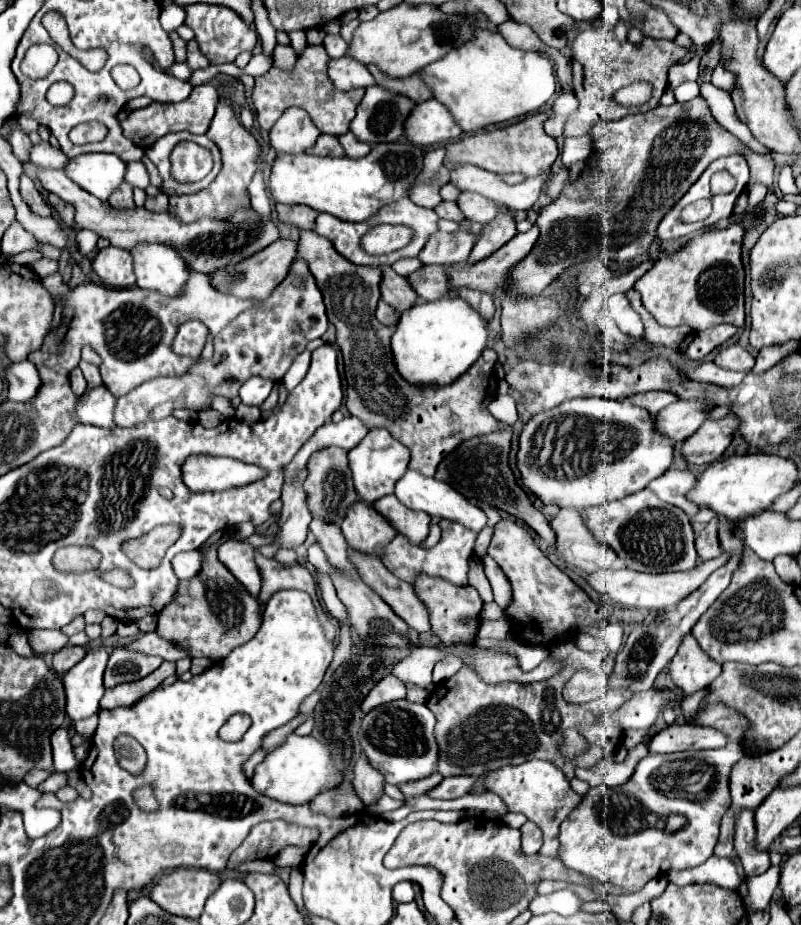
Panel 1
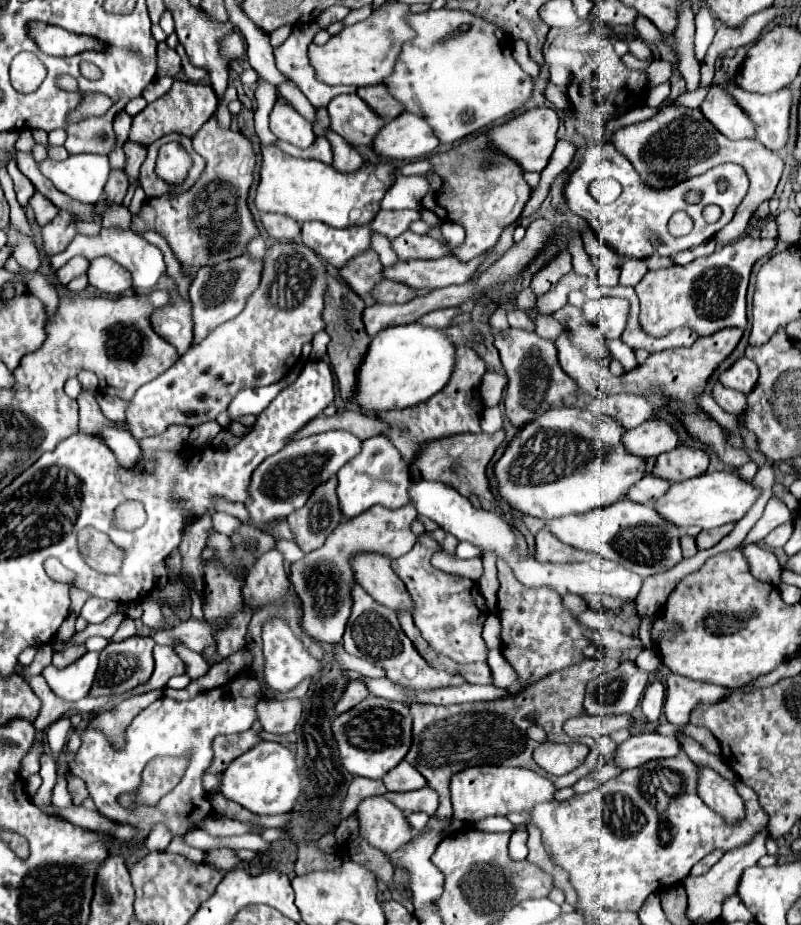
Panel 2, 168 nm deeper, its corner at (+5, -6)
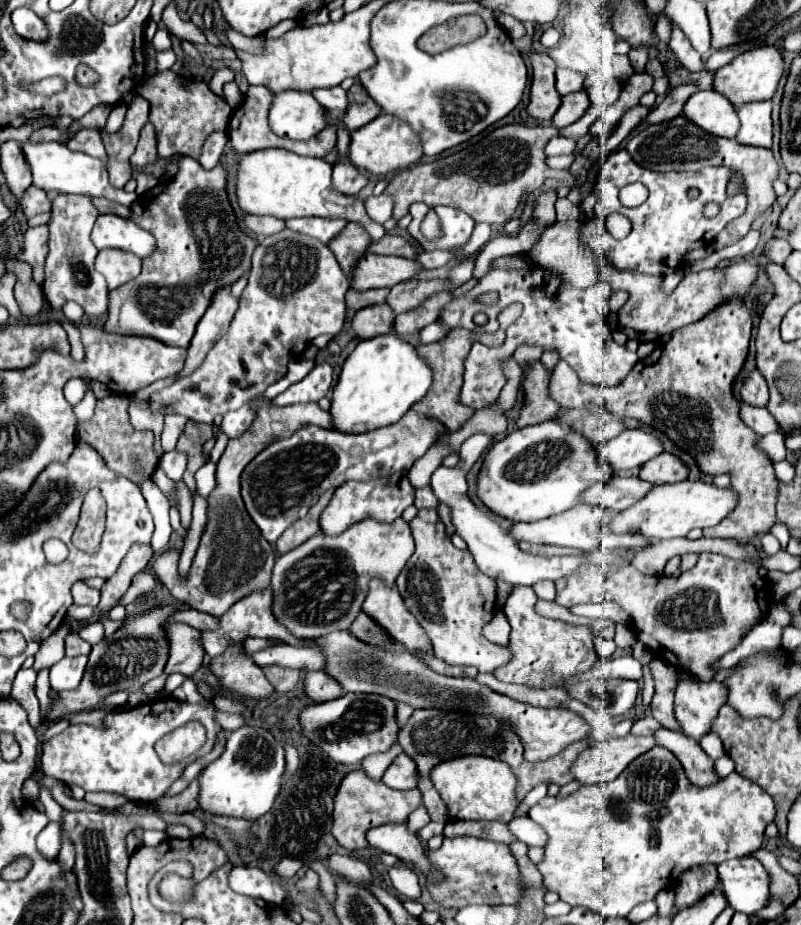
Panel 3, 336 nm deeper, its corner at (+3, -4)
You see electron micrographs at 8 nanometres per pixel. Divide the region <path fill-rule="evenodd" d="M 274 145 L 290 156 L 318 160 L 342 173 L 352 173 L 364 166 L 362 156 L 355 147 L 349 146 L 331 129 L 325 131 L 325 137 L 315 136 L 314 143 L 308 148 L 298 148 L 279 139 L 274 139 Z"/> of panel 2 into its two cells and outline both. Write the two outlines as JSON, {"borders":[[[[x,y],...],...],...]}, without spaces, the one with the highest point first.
{"borders":[[[[327,129],[325,138],[333,145],[333,164],[331,165],[335,170],[352,173],[364,166],[361,154],[356,151],[355,147],[349,146],[339,134]]],[[[321,135],[315,136],[314,143],[308,148],[298,148],[283,140],[274,139],[274,145],[290,156],[304,159],[314,159],[323,164],[333,164],[333,145]]]]}

